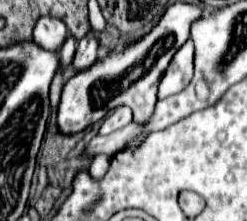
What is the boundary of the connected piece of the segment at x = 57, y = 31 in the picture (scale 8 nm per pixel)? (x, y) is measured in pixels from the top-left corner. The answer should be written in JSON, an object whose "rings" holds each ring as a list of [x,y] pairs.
{"rings":[[[39,18],[33,30],[33,40],[37,46],[43,46],[43,50],[59,52],[63,42],[67,40],[67,26],[59,22],[57,18]]]}

